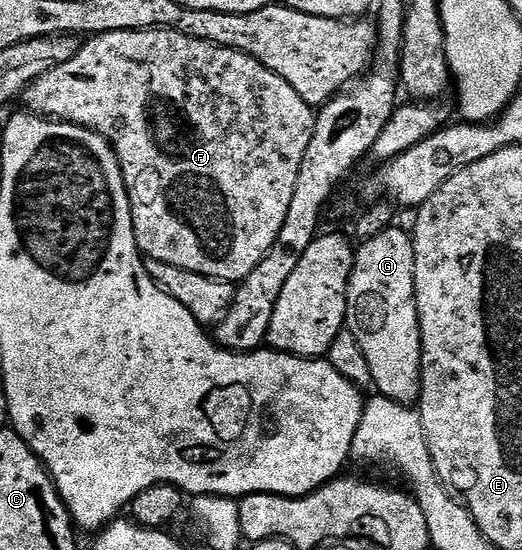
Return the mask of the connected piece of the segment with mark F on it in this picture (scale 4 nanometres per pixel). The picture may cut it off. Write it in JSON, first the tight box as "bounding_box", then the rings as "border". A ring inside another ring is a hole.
{"bounding_box":[25,29,315,283],"border":[[[133,29],[132,31],[112,31],[89,38],[81,46],[76,59],[68,59],[56,71],[40,75],[26,88],[25,108],[29,112],[55,121],[67,121],[69,125],[83,125],[85,129],[96,131],[114,149],[116,159],[122,168],[126,190],[132,207],[132,227],[136,231],[136,243],[151,261],[159,261],[184,271],[196,271],[200,275],[215,277],[221,281],[240,283],[268,255],[270,248],[278,241],[280,227],[288,219],[288,207],[292,204],[292,194],[296,192],[296,178],[300,175],[300,163],[304,163],[304,151],[312,143],[315,110],[280,75],[260,64],[255,57],[249,57],[239,49],[229,49],[208,43],[204,39],[192,39],[179,29]]]}

